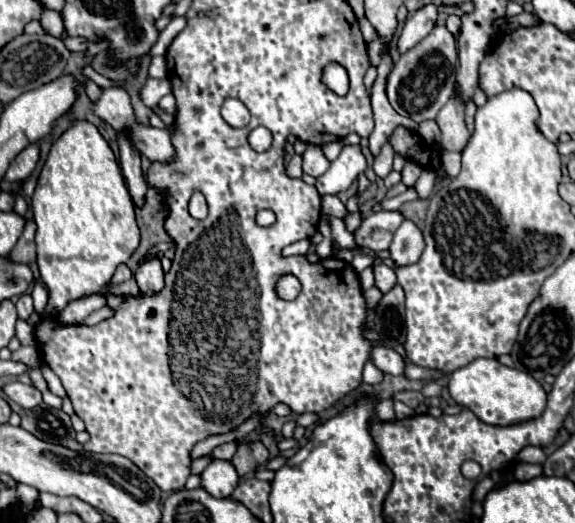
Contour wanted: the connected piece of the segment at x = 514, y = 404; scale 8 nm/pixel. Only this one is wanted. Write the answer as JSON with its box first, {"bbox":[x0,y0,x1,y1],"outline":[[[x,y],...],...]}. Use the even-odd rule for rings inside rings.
{"bbox":[447,358,547,426],"outline":[[[477,358],[469,362],[467,366],[455,370],[449,376],[447,388],[451,398],[457,404],[475,412],[479,420],[487,424],[495,424],[495,426],[507,426],[507,424],[523,422],[529,418],[537,418],[539,414],[543,414],[545,402],[547,402],[547,394],[543,386],[537,384],[535,378],[531,378],[529,374],[521,370],[503,366],[495,358]]]}

